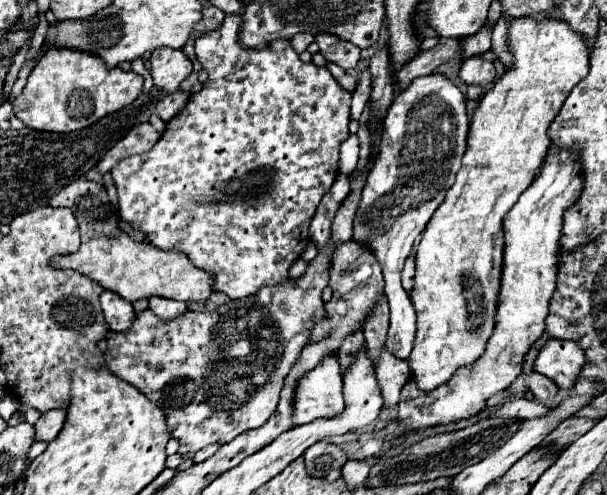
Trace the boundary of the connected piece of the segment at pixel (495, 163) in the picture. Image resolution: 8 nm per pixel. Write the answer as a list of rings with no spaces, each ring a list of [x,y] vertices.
[[[530,17],[508,21],[508,49],[514,57],[514,67],[508,69],[494,87],[478,101],[478,109],[470,123],[468,149],[454,185],[448,189],[444,203],[428,221],[416,255],[416,277],[410,291],[412,305],[418,317],[414,351],[410,355],[410,373],[418,389],[432,391],[452,379],[456,369],[472,367],[486,349],[494,329],[496,301],[500,293],[504,233],[502,219],[514,207],[518,197],[532,185],[538,169],[550,147],[548,125],[564,105],[568,93],[590,71],[588,47],[582,35],[574,33],[568,23],[546,19],[536,23]]]

